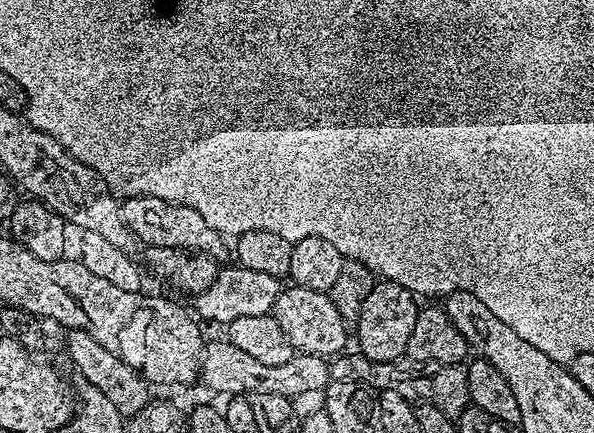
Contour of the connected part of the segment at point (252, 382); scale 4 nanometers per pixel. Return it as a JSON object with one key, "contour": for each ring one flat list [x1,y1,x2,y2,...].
{"contour":[[227,339,209,340,202,350,199,376,216,393,223,395,251,395,253,393,269,393,299,399,303,393,319,394,330,380,330,365,325,358,313,353,296,353,286,363,267,365,258,363,246,355,246,351,238,351]]}

